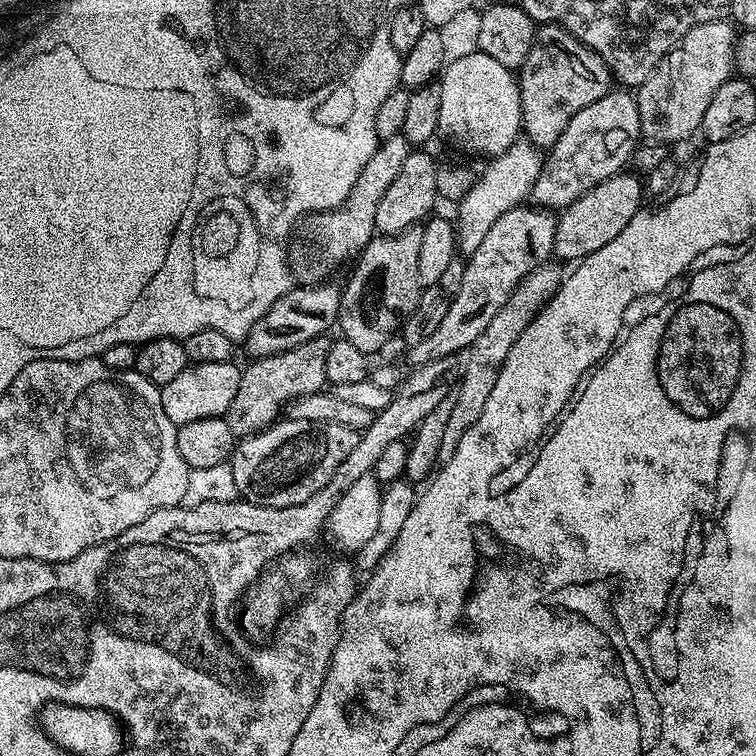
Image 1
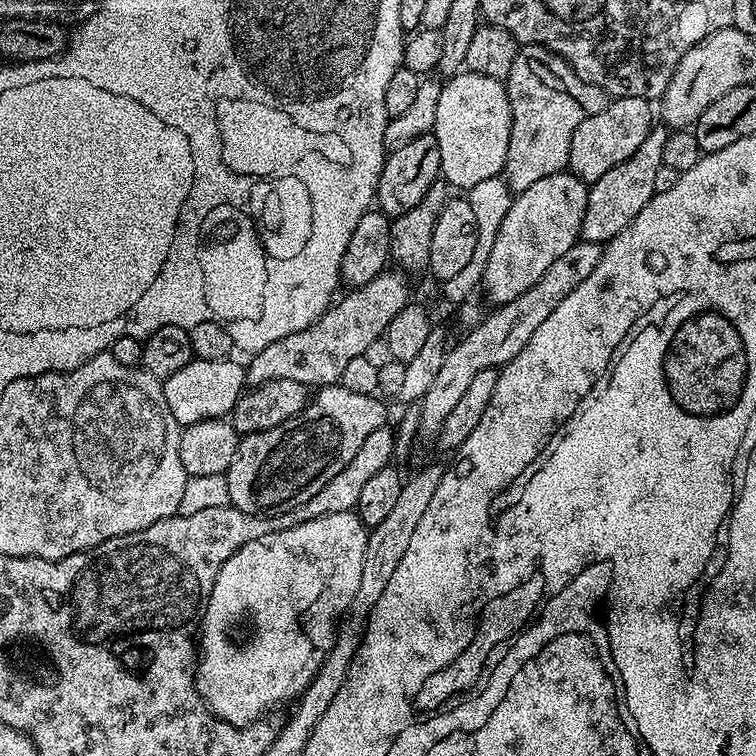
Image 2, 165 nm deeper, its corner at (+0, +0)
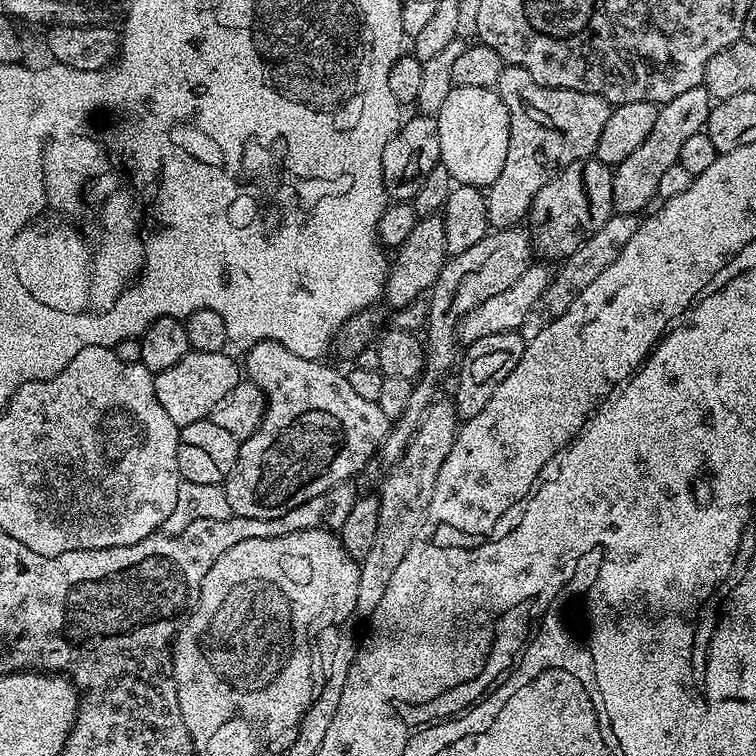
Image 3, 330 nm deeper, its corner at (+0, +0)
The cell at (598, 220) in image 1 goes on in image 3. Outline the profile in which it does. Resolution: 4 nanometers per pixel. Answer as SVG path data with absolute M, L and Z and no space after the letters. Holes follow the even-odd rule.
M704 86L686 90L686 94L678 94L678 98L659 105L658 119L654 121L654 130L650 130L646 142L642 142L642 146L638 146L630 158L615 165L612 174L612 207L617 213L643 213L643 208L651 200L657 199L656 191L662 174L669 166L678 163L682 142L686 142L686 138L691 138L693 134L705 131L713 107L713 97L708 95L707 87Z

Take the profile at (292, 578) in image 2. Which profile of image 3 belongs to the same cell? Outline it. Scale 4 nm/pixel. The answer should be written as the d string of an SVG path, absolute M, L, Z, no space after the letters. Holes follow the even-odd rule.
M324 526L270 538L246 538L246 542L238 542L238 546L230 546L230 550L226 550L226 554L222 554L222 558L218 558L218 562L214 562L214 566L210 566L206 578L202 578L198 598L195 604L191 605L184 623L181 624L180 630L172 642L172 680L176 684L178 710L182 714L182 722L186 726L190 738L193 740L195 736L202 736L202 730L206 730L206 728L214 730L214 728L222 726L222 722L226 722L232 716L234 716L234 732L236 732L236 716L240 716L242 722L244 720L252 722L246 726L256 728L260 718L264 718L264 714L268 714L268 718L272 720L272 724L268 724L268 726L272 726L272 732L276 734L276 752L285 752L295 742L298 726L318 691L318 657L314 645L329 628L343 625L344 619L355 613L359 577L359 563L352 560L350 554L346 554L339 535Z

